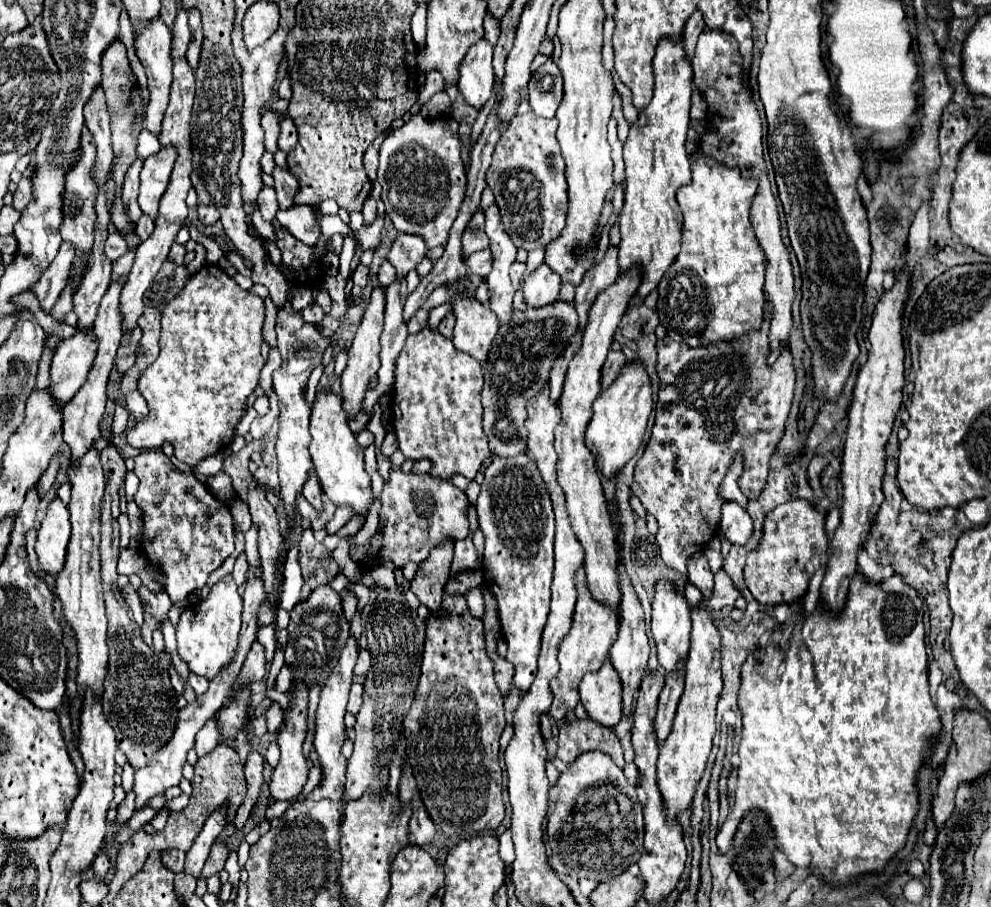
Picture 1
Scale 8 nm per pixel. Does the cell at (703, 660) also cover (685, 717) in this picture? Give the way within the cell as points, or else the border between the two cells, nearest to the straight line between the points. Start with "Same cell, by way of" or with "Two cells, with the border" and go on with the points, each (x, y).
Same cell, by way of (688, 689)

